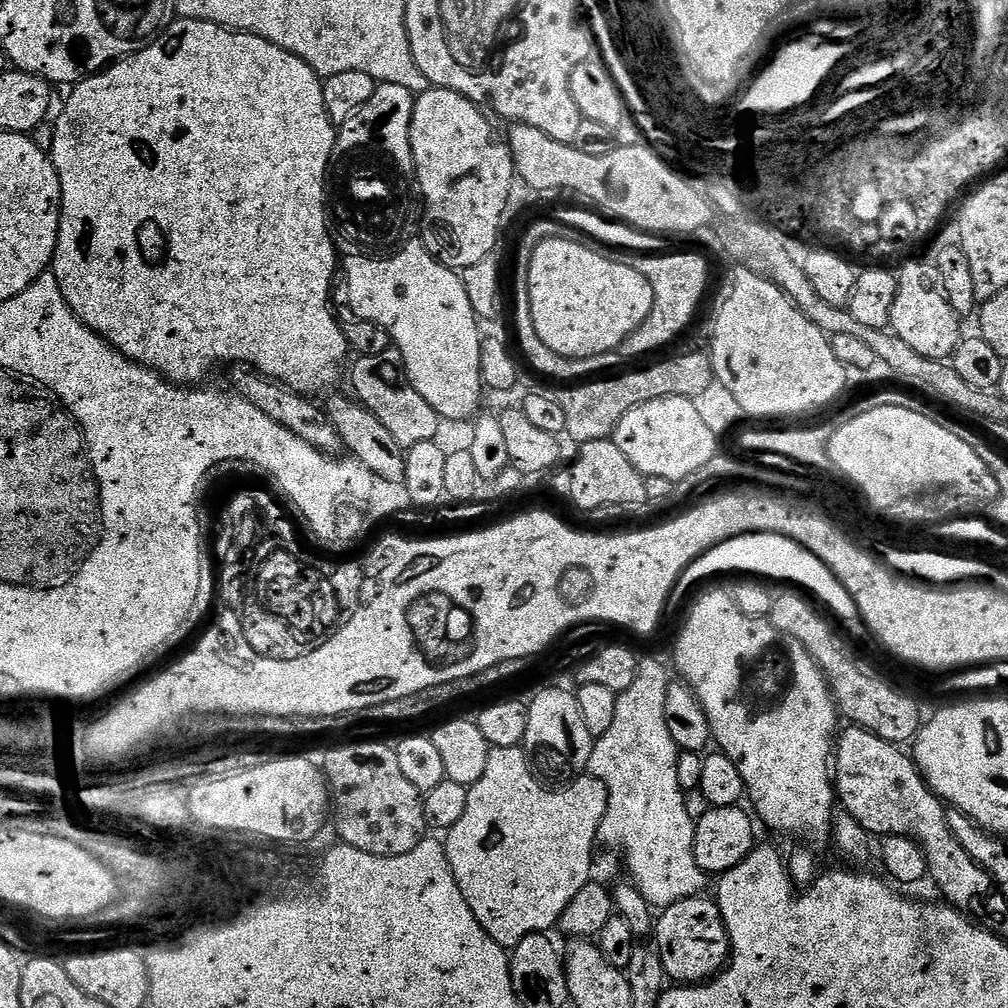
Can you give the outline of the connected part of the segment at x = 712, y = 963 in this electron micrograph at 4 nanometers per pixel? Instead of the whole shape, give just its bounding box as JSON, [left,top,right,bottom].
[654,894,731,986]

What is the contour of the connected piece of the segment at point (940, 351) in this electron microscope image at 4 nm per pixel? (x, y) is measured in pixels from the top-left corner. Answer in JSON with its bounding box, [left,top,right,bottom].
[891,260,962,361]

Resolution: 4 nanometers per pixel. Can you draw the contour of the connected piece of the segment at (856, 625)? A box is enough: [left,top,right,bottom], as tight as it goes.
[664,532,869,635]

